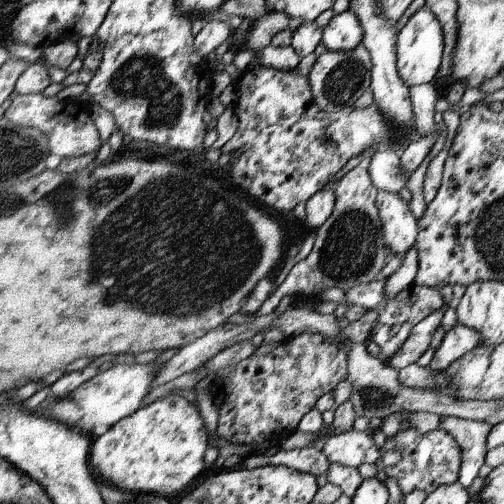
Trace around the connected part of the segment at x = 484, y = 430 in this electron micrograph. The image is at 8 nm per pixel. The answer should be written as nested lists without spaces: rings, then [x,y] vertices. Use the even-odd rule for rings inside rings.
[[[441,417],[439,429],[447,431],[462,450],[462,463],[458,483],[468,491],[485,464],[487,437],[493,428],[490,424],[457,417]]]

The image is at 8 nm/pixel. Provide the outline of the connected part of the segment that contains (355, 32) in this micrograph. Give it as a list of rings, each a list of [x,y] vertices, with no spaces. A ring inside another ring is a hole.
[[[349,9],[334,16],[324,28],[321,42],[328,51],[353,50],[363,43],[363,31],[358,18]]]

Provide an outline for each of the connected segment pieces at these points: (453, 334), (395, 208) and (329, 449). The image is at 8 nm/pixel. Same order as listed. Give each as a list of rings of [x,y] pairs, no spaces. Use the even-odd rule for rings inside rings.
[[[458,324],[452,331],[446,332],[447,334],[434,354],[434,359],[430,362],[429,368],[432,371],[447,370],[462,356],[483,344],[480,332],[462,324]]]
[[[379,191],[376,207],[383,225],[383,238],[392,257],[405,255],[418,235],[418,220],[412,215],[409,202],[400,198],[398,193]]]
[[[353,429],[330,435],[320,451],[330,463],[354,469],[367,463],[376,463],[382,453],[375,446],[372,431],[360,432]]]

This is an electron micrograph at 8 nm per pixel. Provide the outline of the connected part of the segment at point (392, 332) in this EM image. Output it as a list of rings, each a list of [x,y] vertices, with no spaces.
[[[374,280],[368,285],[362,284],[354,286],[348,291],[344,291],[347,302],[352,305],[361,305],[364,309],[374,310],[377,314],[377,320],[374,329],[371,331],[369,341],[374,341],[380,347],[380,360],[385,364],[388,363],[408,340],[414,326],[427,318],[432,312],[448,309],[440,290],[435,287],[426,287],[412,282],[405,290],[402,290],[394,297],[385,297],[384,280]]]

